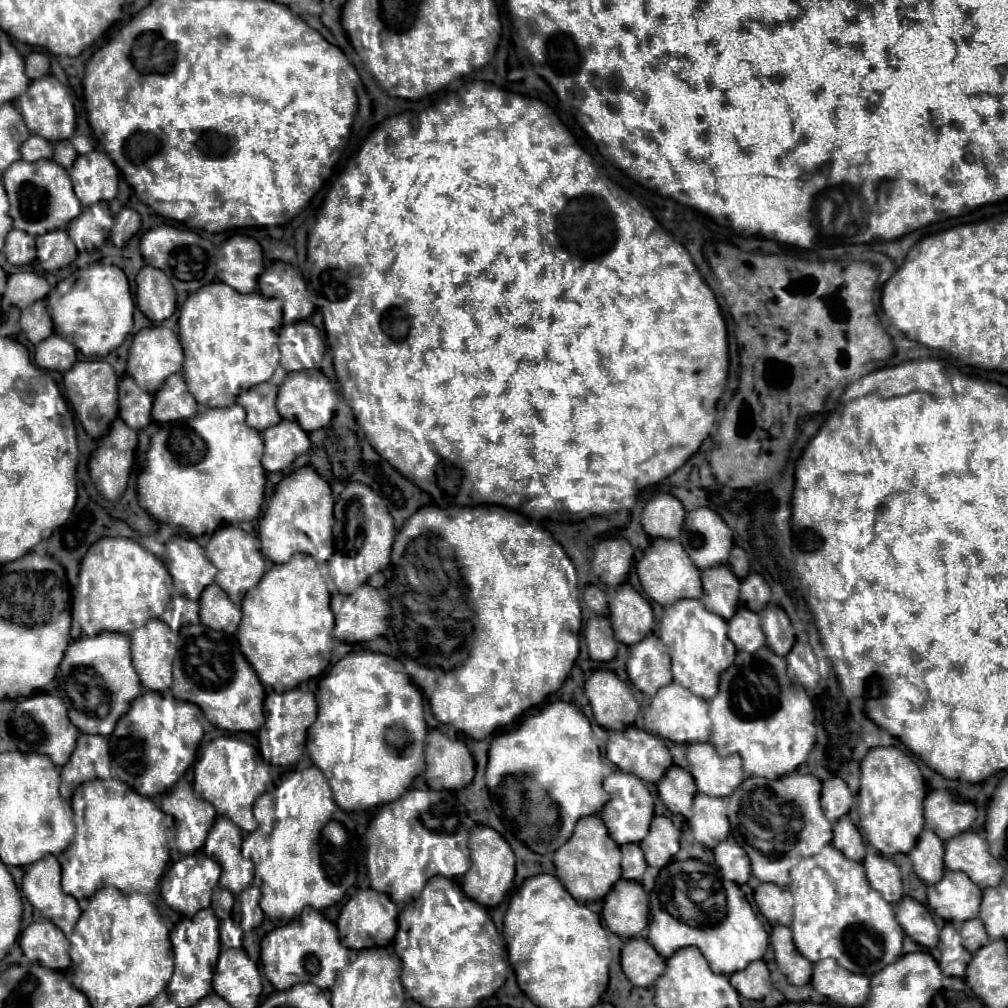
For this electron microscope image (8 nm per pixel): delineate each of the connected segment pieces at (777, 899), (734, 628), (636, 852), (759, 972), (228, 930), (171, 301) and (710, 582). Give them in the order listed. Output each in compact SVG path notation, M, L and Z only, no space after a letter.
M761 883L755 889L753 895L761 915L771 923L771 925L789 925L791 923L791 893L783 887L777 887L773 883Z
M739 607L733 619L727 621L727 625L729 625L727 635L739 651L753 653L765 645L765 637L759 627L759 617L747 607Z
M633 843L629 847L621 847L621 851L623 851L623 879L641 883L647 873L647 863L643 859L641 847L637 843Z
M757 961L751 963L747 969L737 971L729 977L731 985L739 991L741 997L745 999L765 999L767 995L771 995L771 979L769 979L769 971L765 967L765 963Z
M228 918L219 926L220 943L223 949L237 949L242 947L243 931L239 924Z
M145 265L137 275L137 305L145 317L155 323L165 321L175 311L177 295L169 275L157 267Z
M711 567L701 571L703 579L703 603L715 615L729 619L737 609L739 599L739 579L727 567Z

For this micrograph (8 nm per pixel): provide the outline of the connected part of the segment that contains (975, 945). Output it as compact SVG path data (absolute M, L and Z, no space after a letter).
M969 919L961 925L961 937L963 937L963 947L969 953L975 953L977 949L985 947L985 943L989 943L989 935L985 933L983 925L979 919Z

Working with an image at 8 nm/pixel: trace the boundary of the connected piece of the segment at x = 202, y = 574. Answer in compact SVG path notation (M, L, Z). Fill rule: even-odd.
M175 537L169 541L163 561L173 577L175 591L191 601L199 601L203 589L213 583L217 573L217 569L203 555L203 549L193 539L185 537Z

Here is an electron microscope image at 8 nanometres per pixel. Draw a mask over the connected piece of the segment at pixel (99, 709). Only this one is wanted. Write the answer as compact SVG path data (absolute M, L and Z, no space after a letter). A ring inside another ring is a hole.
M99 633L73 641L59 665L59 679L71 699L71 723L81 733L111 735L119 717L141 695L141 681L131 665L129 641L121 633Z

